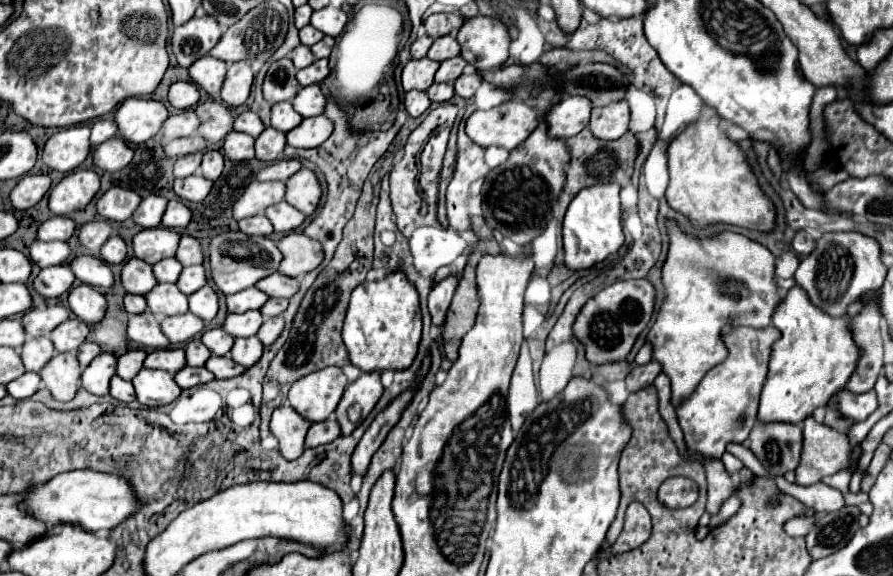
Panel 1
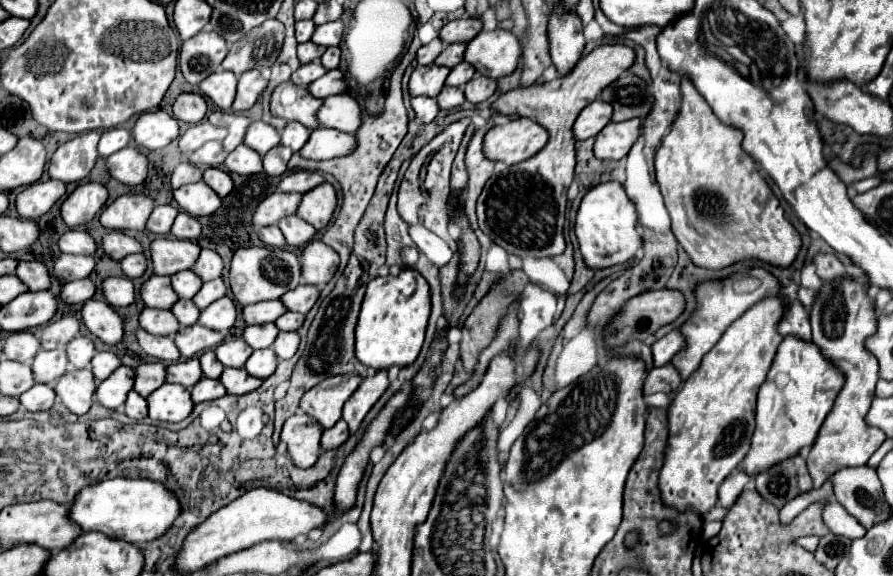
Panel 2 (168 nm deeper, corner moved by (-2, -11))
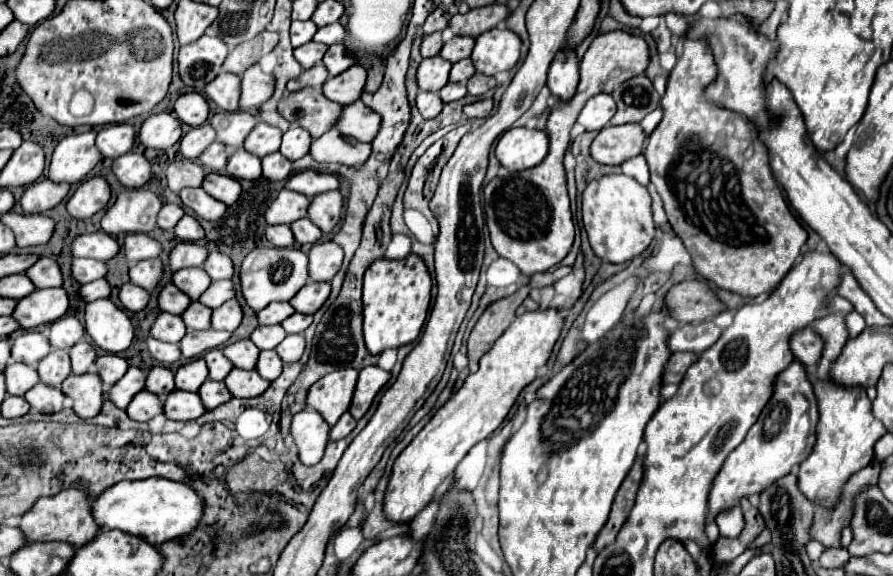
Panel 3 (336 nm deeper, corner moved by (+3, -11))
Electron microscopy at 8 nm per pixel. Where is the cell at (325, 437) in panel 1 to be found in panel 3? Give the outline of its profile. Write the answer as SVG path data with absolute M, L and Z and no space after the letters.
M344 412L340 416L340 420L336 422L336 426L330 428L330 440L342 440L342 438L346 438L354 430L354 426L356 426L356 420L348 412Z

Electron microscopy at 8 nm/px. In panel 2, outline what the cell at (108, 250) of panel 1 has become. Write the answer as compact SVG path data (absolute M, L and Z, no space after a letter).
M131 254L131 256L127 256L127 258L121 260L121 268L123 268L125 276L139 278L147 270L147 258L143 254Z

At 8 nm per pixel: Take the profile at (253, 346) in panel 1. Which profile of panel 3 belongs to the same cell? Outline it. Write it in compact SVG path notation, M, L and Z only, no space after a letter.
M264 350L258 356L256 362L256 372L264 378L264 380L276 380L282 372L282 360L278 358L278 354L274 350Z

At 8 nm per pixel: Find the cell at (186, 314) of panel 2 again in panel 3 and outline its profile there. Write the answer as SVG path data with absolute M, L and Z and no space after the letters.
M192 302L182 314L180 318L184 320L188 330L208 330L210 328L210 314L212 310L202 306L200 302Z

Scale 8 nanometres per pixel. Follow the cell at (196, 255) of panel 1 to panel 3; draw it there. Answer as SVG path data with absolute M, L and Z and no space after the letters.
M210 252L202 268L206 270L206 274L208 274L212 280L230 278L232 272L234 272L230 258L226 258L226 254L220 254L220 252Z

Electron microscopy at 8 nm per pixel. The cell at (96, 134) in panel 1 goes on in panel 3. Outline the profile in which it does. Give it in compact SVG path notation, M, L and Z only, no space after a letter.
M112 124L102 128L96 138L96 148L104 158L118 158L134 144L134 128L130 124Z

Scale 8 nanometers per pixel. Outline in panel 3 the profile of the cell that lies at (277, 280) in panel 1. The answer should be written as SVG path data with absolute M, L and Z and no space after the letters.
M308 282L306 286L302 286L302 290L298 290L298 294L294 298L290 298L290 304L296 312L302 314L314 314L328 298L330 294L330 284L318 284L318 282Z

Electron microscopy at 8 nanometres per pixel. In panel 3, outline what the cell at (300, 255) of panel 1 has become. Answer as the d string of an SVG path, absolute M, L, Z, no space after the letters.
M334 242L314 244L308 252L308 276L312 282L330 282L342 266L342 248Z

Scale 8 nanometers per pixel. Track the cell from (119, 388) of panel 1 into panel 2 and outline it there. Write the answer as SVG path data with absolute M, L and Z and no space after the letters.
M131 390L123 410L131 420L143 420L147 416L147 400L143 396L139 396L135 390Z

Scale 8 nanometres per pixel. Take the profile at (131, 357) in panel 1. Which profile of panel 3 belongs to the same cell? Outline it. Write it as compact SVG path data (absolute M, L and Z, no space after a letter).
M154 366L148 372L144 390L158 394L158 396L166 396L170 390L174 390L174 372L166 366Z

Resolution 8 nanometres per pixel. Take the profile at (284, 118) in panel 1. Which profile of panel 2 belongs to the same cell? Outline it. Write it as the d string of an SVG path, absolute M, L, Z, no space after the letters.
M289 122L287 128L285 128L283 134L281 134L281 144L283 144L283 146L289 146L293 152L297 152L297 150L301 150L301 148L307 144L309 134L311 134L309 128L305 128L303 124L299 124L299 122Z

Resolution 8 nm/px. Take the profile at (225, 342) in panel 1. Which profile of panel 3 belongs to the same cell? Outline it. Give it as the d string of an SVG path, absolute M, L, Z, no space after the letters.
M240 340L240 342L234 342L234 344L228 344L224 348L224 356L236 366L236 368L242 368L242 370L250 370L256 366L256 360L258 360L258 354L260 350L250 342L250 340Z

